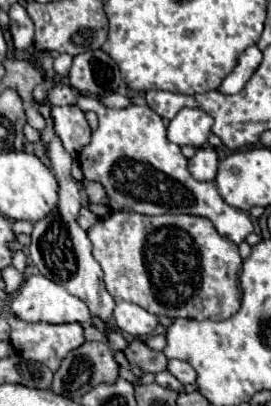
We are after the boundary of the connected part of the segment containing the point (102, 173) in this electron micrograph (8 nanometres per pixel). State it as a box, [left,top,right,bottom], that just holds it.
[79,95,253,243]

